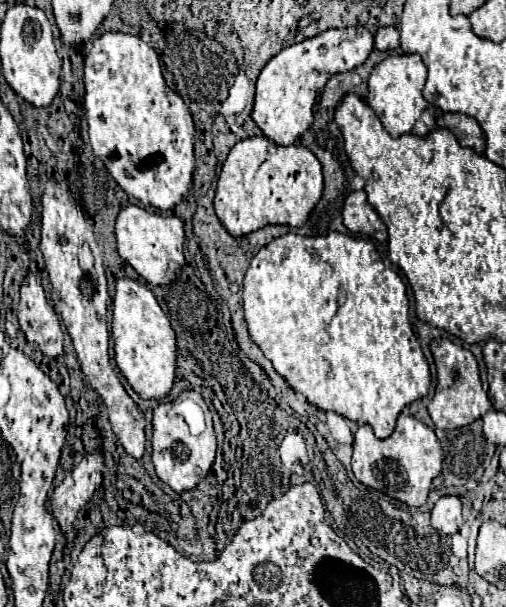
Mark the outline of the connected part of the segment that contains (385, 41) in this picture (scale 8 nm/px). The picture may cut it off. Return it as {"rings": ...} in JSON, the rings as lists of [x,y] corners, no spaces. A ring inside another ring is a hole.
{"rings":[[[378,28],[374,34],[374,44],[378,50],[396,50],[400,46],[400,32],[396,28]]]}

